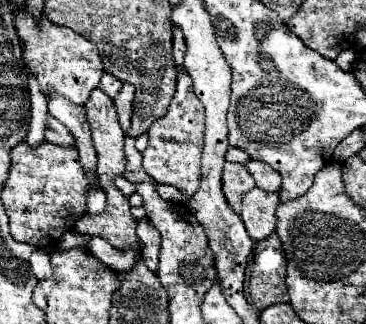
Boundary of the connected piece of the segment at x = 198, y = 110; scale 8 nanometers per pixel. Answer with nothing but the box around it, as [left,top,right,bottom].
[143,72,205,200]

